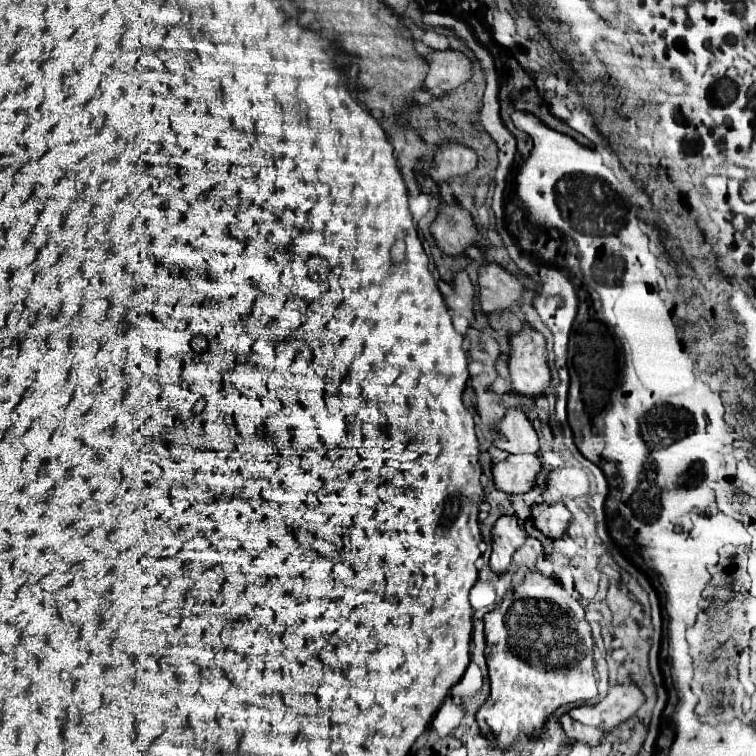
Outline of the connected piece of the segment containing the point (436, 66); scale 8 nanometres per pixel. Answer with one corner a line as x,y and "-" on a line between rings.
442,50
442,52
432,52
426,56
430,62
430,72
424,80
428,92
450,92
456,90
458,86
466,84
472,80
474,74
474,64
472,60
458,52
458,50

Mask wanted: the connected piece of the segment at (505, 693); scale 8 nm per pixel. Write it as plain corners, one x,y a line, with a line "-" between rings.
538,570
528,572
524,582
514,588
514,602
508,608
498,608
484,616
484,634
486,664
490,672
490,698
478,712
478,722
484,734
492,732
496,740
506,744
516,744
520,734
536,738
558,708
580,706
584,702
592,702
598,696
590,624
584,618
584,608
580,602
554,578
548,578

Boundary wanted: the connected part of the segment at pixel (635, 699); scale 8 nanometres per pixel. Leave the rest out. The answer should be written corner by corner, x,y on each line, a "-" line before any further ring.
624,682
624,684
612,686
608,696
600,704
586,704
586,706
574,708
570,716
582,724
614,730
622,722
630,720
644,702
646,698
642,690
634,682

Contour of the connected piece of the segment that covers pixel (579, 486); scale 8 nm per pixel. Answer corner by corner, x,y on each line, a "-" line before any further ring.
556,468
548,478
548,488
544,490
544,502
568,502
580,496
588,496
590,482
584,470
578,468

